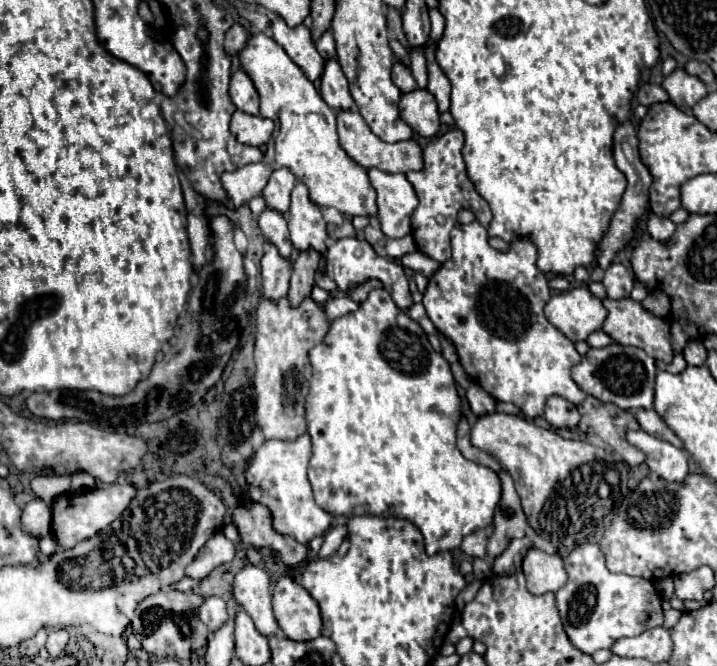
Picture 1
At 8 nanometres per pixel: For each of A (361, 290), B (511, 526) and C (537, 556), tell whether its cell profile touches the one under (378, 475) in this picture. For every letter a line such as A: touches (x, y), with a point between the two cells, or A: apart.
A: touches (369, 293)
B: touches (499, 498)
C: apart

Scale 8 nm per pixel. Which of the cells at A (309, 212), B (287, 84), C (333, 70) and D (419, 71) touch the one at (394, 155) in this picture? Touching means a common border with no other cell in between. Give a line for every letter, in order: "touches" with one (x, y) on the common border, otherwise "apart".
A: apart
B: touches (343, 148)
C: touches (345, 109)
D: apart

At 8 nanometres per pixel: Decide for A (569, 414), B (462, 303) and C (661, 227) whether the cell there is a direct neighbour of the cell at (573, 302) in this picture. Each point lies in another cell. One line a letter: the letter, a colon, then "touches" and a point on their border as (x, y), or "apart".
A: apart
B: touches (553, 324)
C: apart

